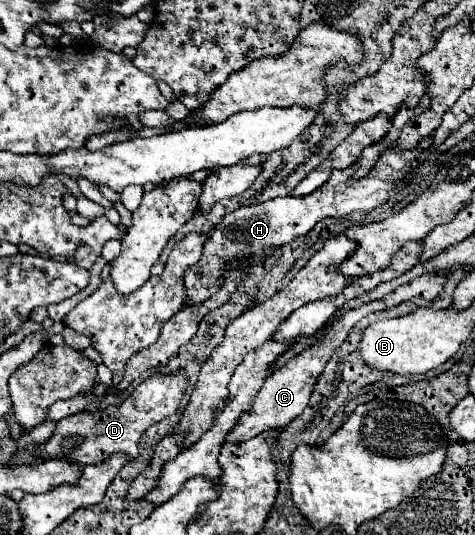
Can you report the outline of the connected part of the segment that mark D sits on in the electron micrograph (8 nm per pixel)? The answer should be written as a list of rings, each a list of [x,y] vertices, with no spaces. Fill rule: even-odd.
[[[183,371],[171,373],[171,375],[153,375],[149,379],[145,379],[143,383],[139,383],[133,393],[119,405],[109,405],[107,409],[97,409],[93,413],[77,413],[71,417],[65,417],[63,421],[57,423],[57,429],[53,433],[53,437],[43,443],[39,455],[41,457],[57,457],[57,459],[67,459],[79,465],[97,465],[101,461],[105,461],[109,455],[113,455],[115,451],[123,451],[127,453],[131,459],[135,459],[139,455],[139,439],[141,435],[155,423],[159,423],[161,419],[175,415],[179,409],[179,403],[185,395],[185,387],[187,387],[187,375]],[[71,435],[79,435],[83,437],[83,443],[77,445],[73,451],[63,453],[63,439],[71,437]]]

